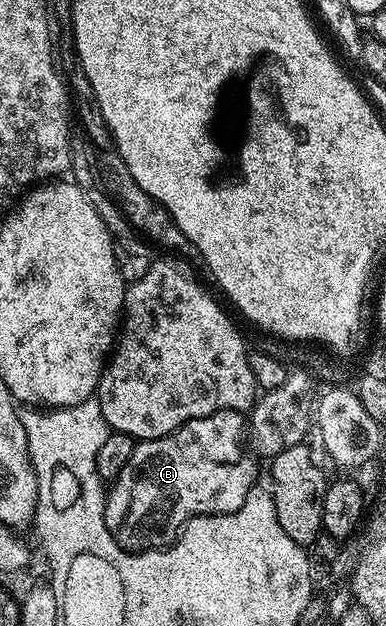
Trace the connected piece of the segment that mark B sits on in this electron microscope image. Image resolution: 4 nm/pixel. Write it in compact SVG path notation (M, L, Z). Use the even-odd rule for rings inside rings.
M219 411L210 413L201 419L192 419L189 423L183 423L178 430L173 431L171 435L163 435L157 439L146 439L137 442L136 448L130 453L130 461L118 473L118 477L111 480L110 486L106 491L104 500L104 520L110 529L110 533L120 542L121 547L125 549L164 549L176 542L184 527L194 518L195 515L229 515L238 509L246 501L250 489L257 486L256 463L257 460L246 450L246 419L239 411Z

